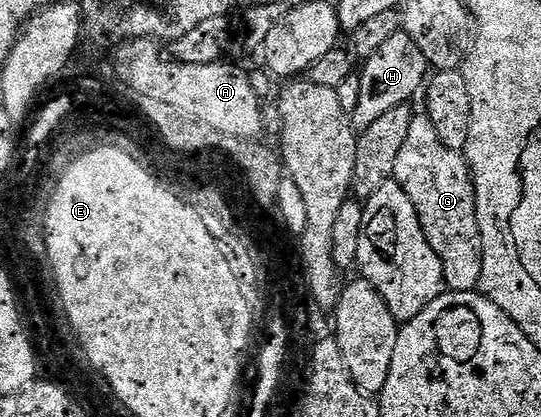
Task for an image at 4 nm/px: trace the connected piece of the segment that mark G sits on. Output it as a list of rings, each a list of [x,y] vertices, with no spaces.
[[[414,114],[393,177],[396,182],[400,182],[411,201],[428,244],[443,265],[446,288],[450,291],[469,292],[476,290],[481,280],[480,250],[468,237],[476,222],[477,206],[469,164],[464,154],[457,152],[456,155],[449,147],[452,146],[440,141],[428,115]]]

